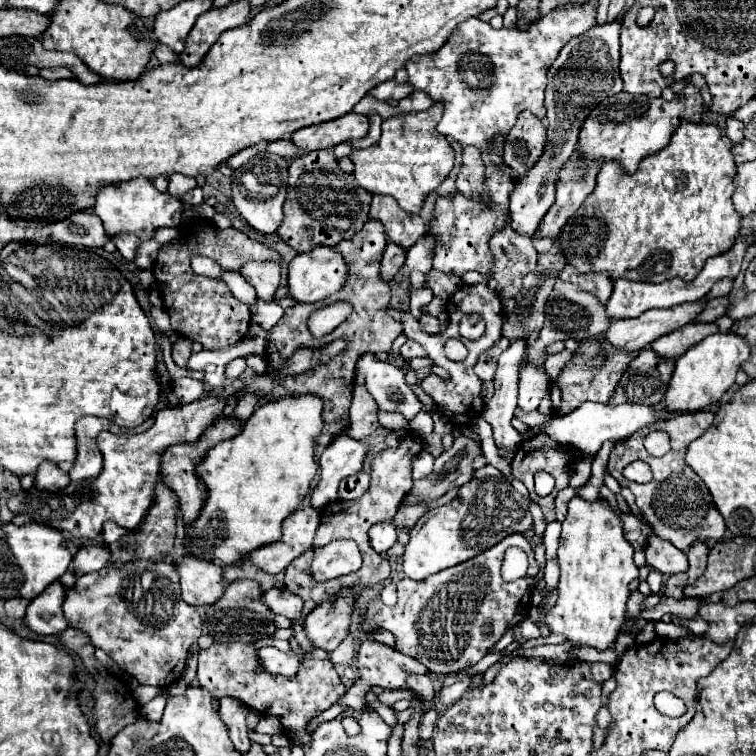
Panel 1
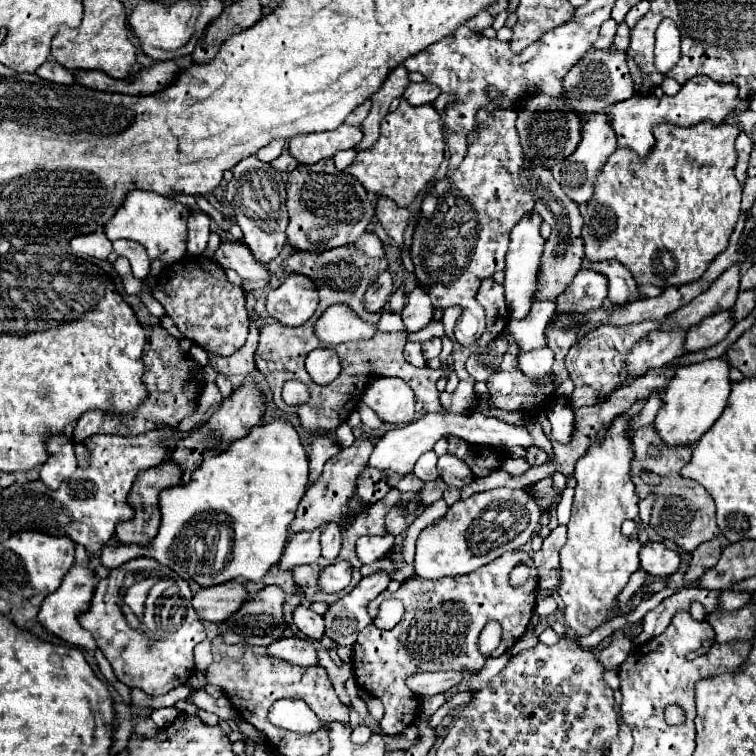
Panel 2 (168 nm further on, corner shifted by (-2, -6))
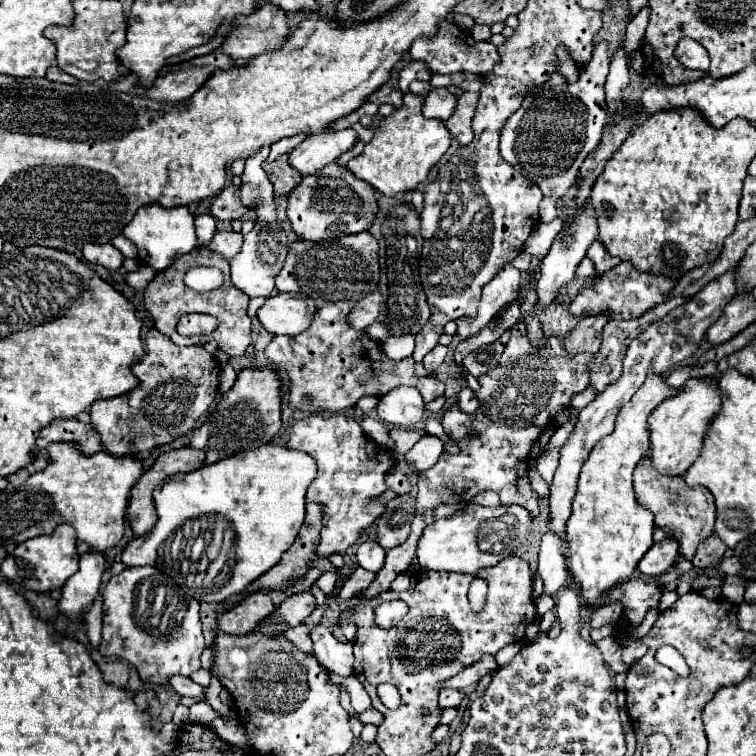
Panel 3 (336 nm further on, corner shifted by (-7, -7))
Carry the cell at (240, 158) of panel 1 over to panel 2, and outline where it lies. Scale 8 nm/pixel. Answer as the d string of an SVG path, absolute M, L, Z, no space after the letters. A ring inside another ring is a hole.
M275 139L275 141L271 141L267 147L263 147L259 153L257 153L257 159L259 161L265 161L265 163L271 163L281 151L283 151L283 147L285 147L285 139Z

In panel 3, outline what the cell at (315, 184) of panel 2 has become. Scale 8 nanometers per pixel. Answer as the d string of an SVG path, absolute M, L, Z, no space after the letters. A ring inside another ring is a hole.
M324 174L302 176L300 184L288 194L288 220L298 238L320 242L320 240L338 240L348 234L364 232L372 226L378 212L378 202L374 188L356 176L332 178Z

